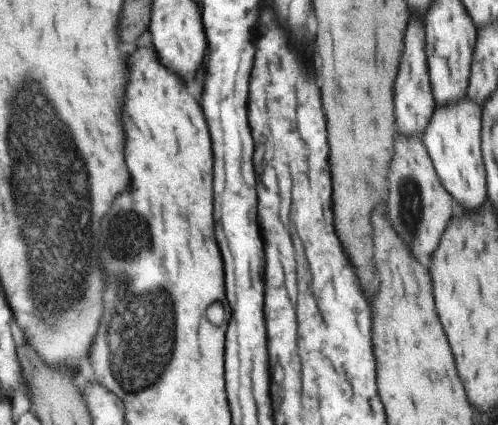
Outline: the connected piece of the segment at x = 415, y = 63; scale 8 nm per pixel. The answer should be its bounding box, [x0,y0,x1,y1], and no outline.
[394,18,434,137]

